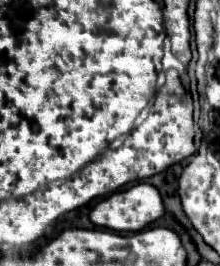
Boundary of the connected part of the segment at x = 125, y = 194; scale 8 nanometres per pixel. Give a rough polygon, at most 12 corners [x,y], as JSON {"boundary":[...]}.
{"boundary":[[149,183],[111,193],[89,221],[141,231],[163,215]]}

